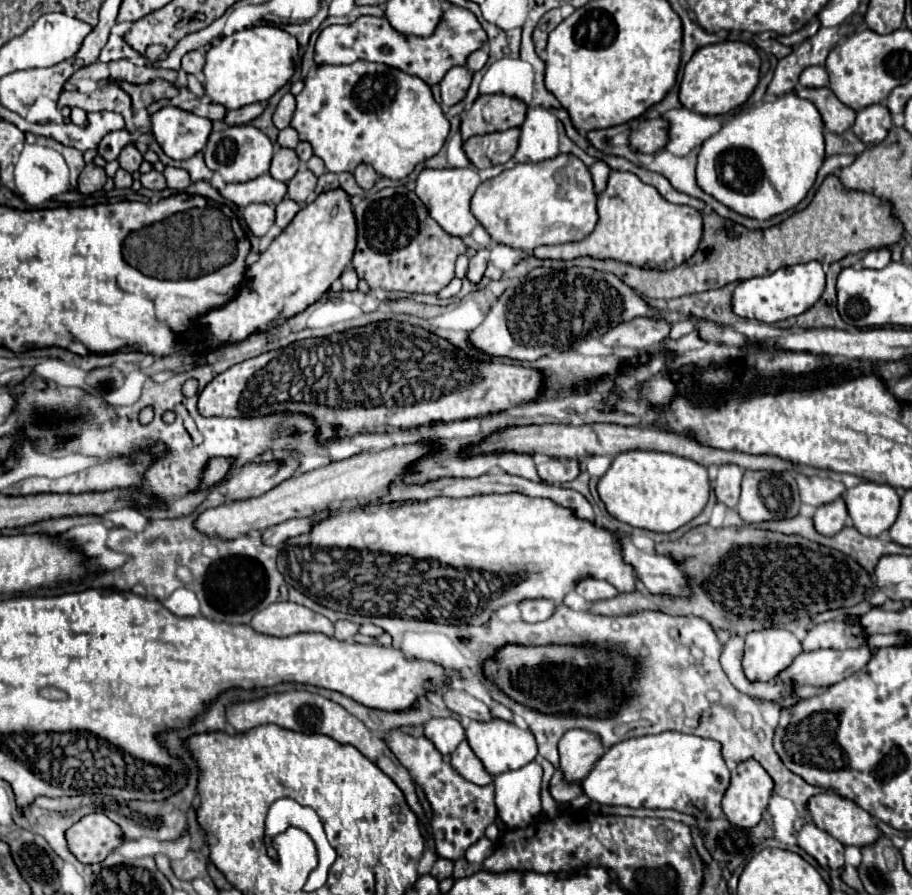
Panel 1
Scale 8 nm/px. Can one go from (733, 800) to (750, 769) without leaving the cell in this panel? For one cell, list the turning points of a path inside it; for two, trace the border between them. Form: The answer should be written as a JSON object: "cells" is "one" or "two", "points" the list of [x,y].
{"cells":"one","points":[[749,776]]}

